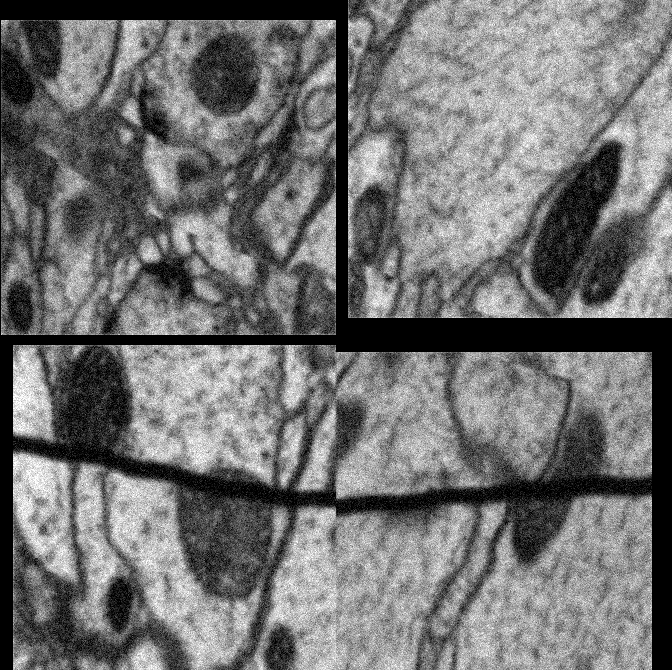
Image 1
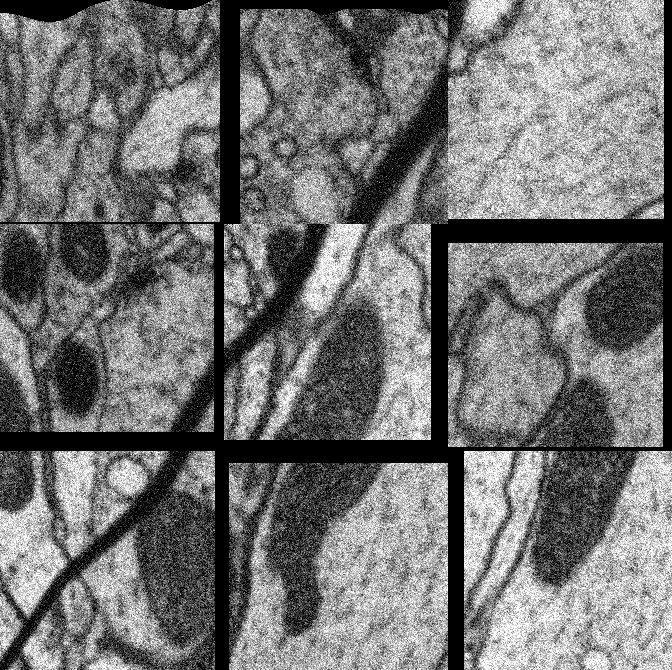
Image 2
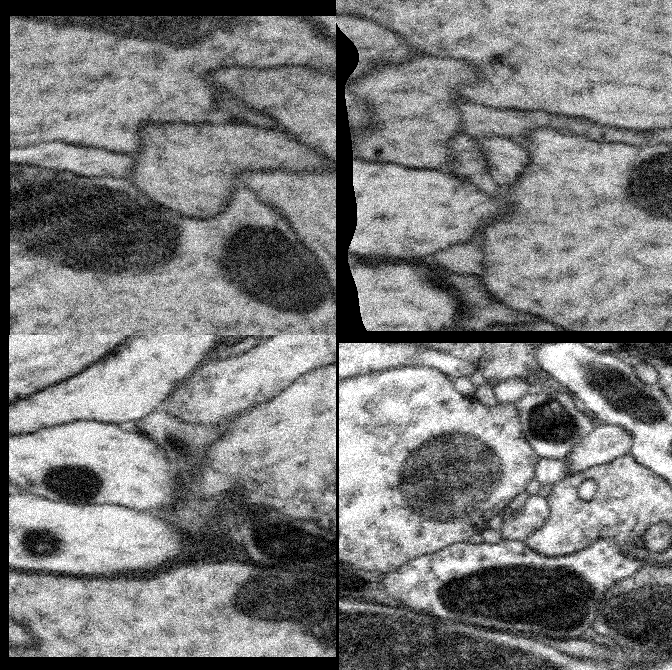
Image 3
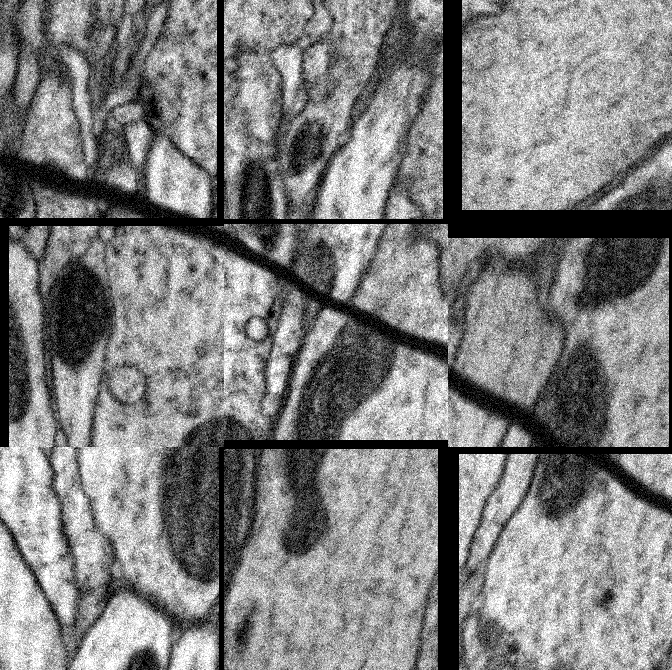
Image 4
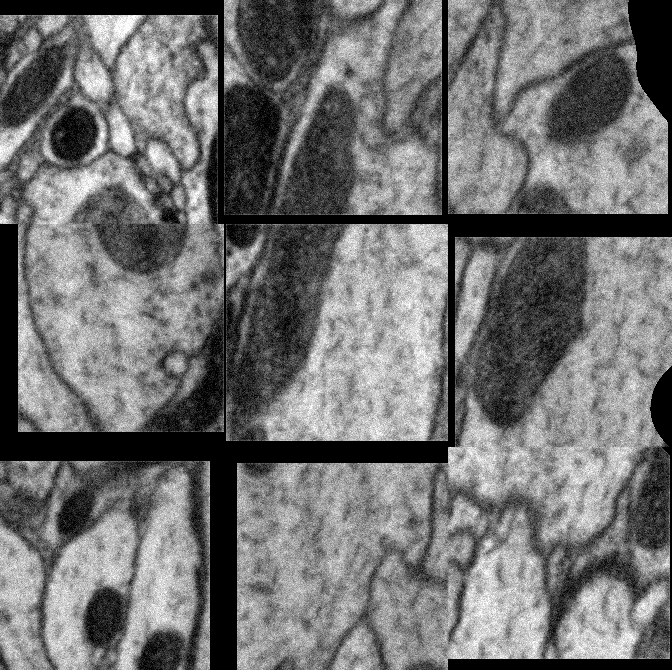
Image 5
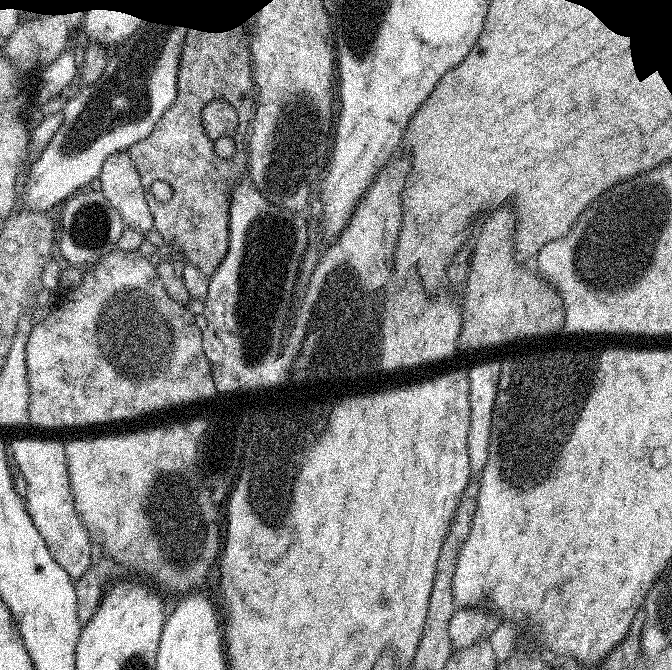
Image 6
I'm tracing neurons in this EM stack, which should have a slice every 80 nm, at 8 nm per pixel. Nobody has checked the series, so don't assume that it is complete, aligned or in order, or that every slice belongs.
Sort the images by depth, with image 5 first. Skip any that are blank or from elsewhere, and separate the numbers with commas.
5, 3, 6, 2, 4, 1

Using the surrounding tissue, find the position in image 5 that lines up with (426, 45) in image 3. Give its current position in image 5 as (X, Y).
(354, 626)

